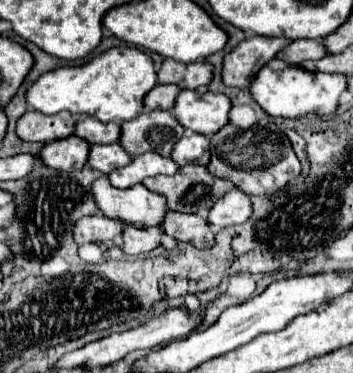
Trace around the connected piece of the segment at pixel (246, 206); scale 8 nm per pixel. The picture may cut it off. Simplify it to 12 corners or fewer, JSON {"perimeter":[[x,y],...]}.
{"perimeter":[[239,188],[209,210],[209,224],[243,224],[253,202]]}

